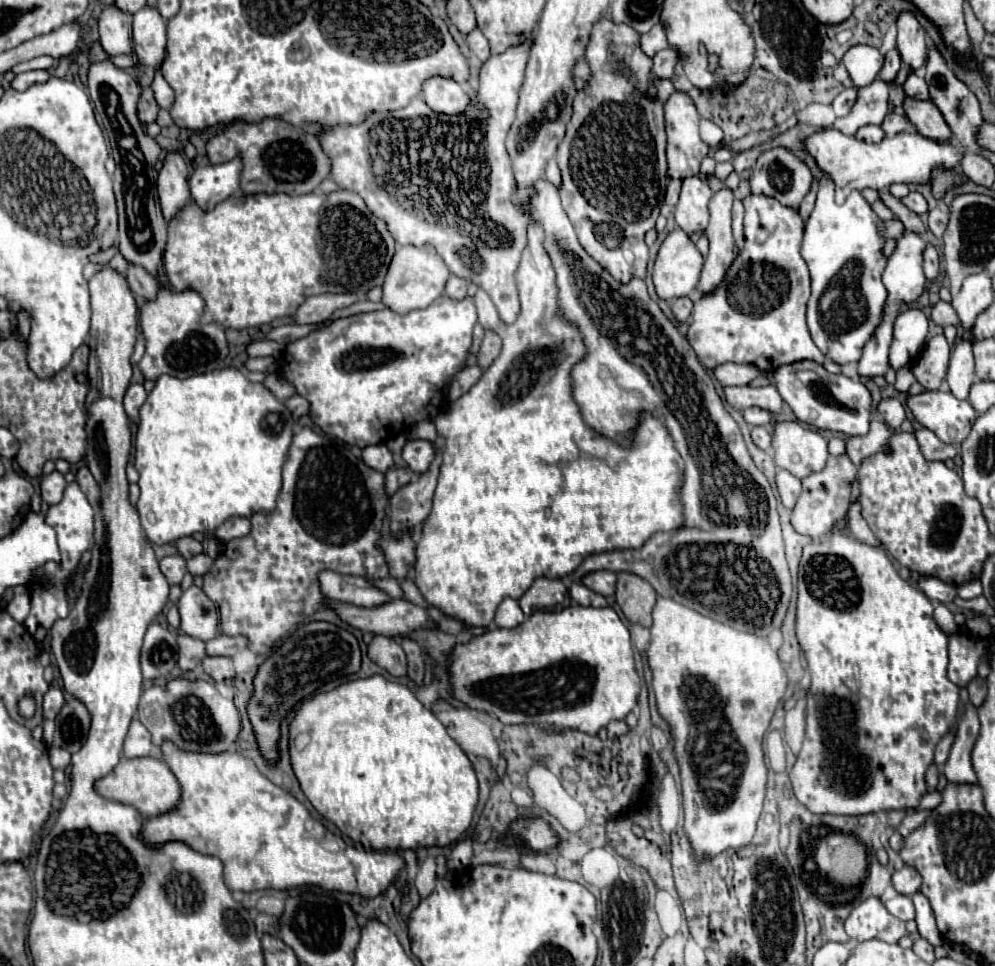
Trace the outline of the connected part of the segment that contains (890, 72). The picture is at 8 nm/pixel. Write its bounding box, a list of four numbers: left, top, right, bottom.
[879,50,901,86]

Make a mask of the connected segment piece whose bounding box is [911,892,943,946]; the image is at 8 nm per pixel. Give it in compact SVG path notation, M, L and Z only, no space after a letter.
M915 892L911 896L913 904L915 904L915 922L917 922L917 928L919 928L919 934L921 938L925 938L931 946L941 946L943 944L943 938L935 926L935 918L933 918L933 910L931 910L931 904L929 900L921 894L921 892Z

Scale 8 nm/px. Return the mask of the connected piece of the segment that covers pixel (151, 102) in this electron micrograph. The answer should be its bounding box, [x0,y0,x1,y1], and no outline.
[137,88,159,124]

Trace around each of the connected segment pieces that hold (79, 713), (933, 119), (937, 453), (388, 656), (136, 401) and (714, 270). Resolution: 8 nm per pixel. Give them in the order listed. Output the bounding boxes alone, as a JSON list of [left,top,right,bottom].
[[53,698,91,754],[905,98,951,142],[915,428,959,460],[369,636,407,676],[125,384,147,420],[697,188,735,296]]

